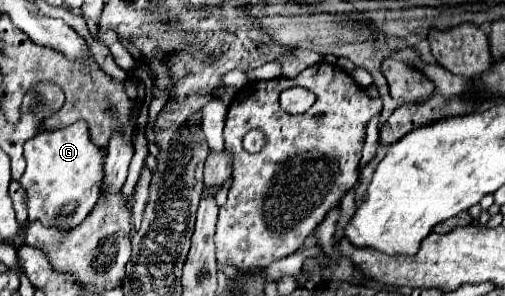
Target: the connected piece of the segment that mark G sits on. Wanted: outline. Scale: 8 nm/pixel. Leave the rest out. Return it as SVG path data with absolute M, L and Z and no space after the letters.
M74 122L70 126L48 132L40 132L24 146L26 170L20 184L28 194L30 220L40 220L44 226L70 230L78 226L94 208L94 196L102 184L102 154L98 146L90 142L86 122Z

